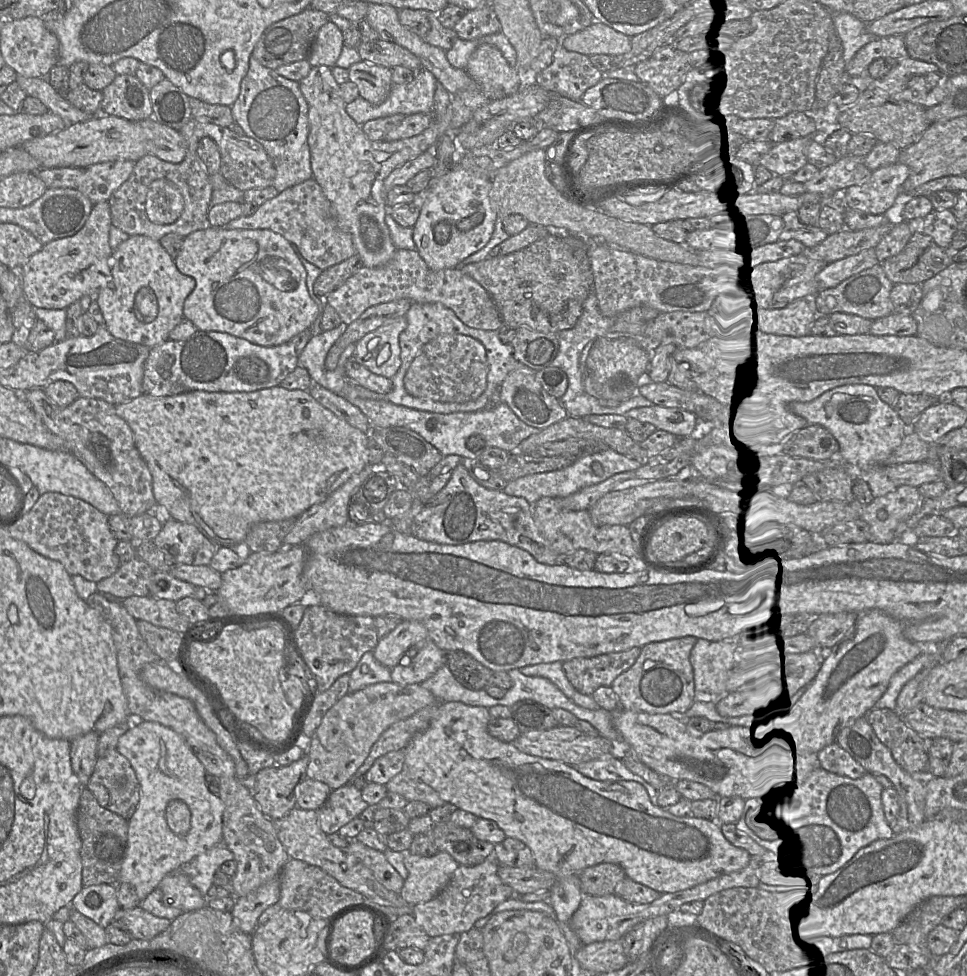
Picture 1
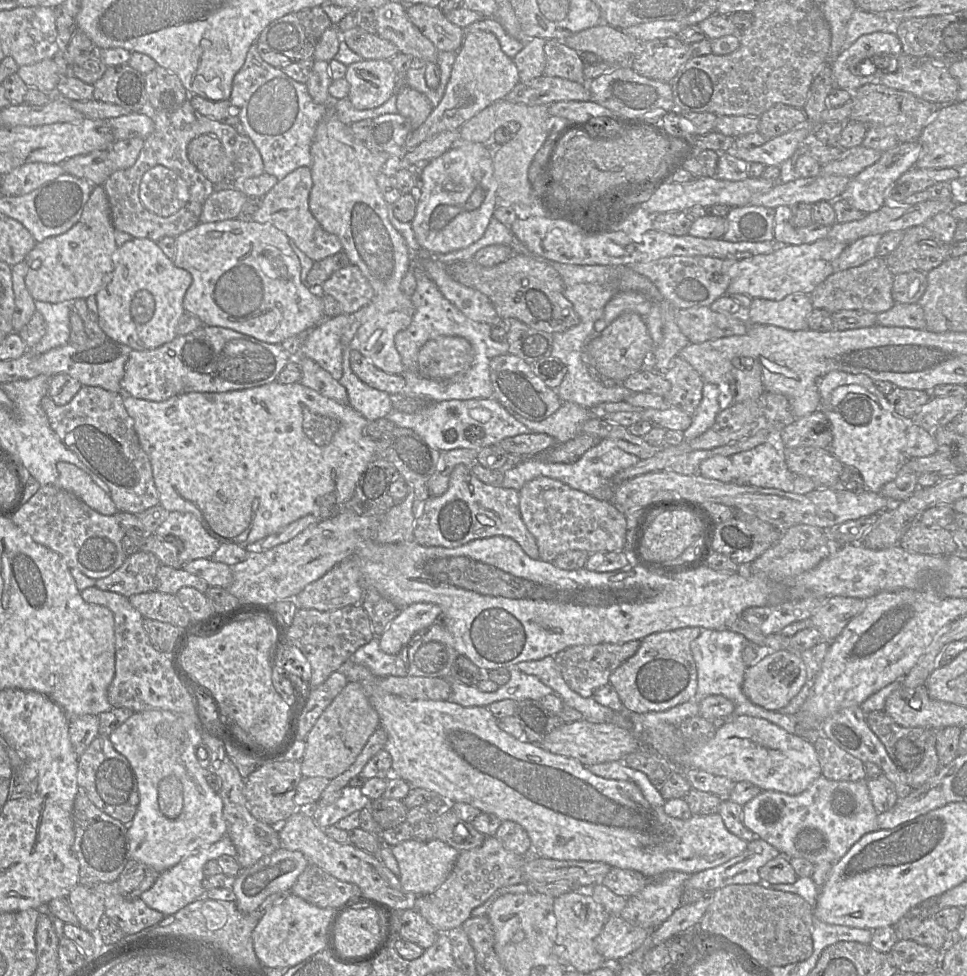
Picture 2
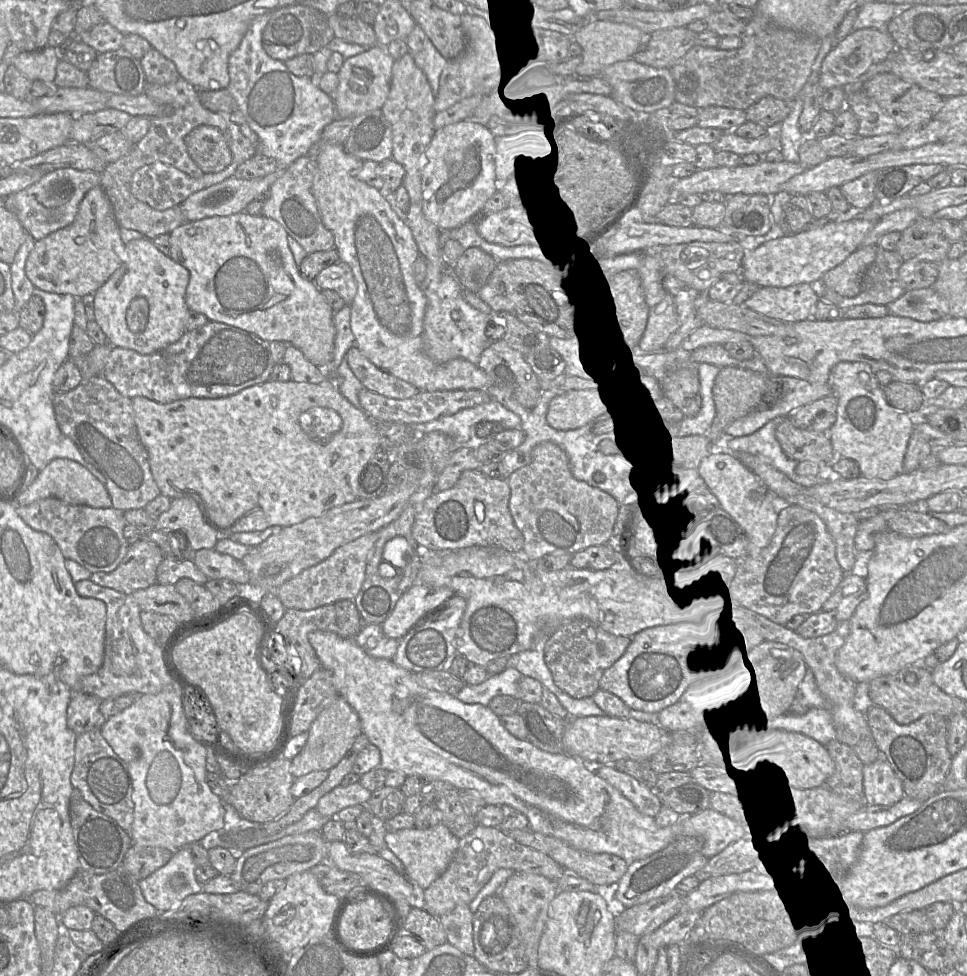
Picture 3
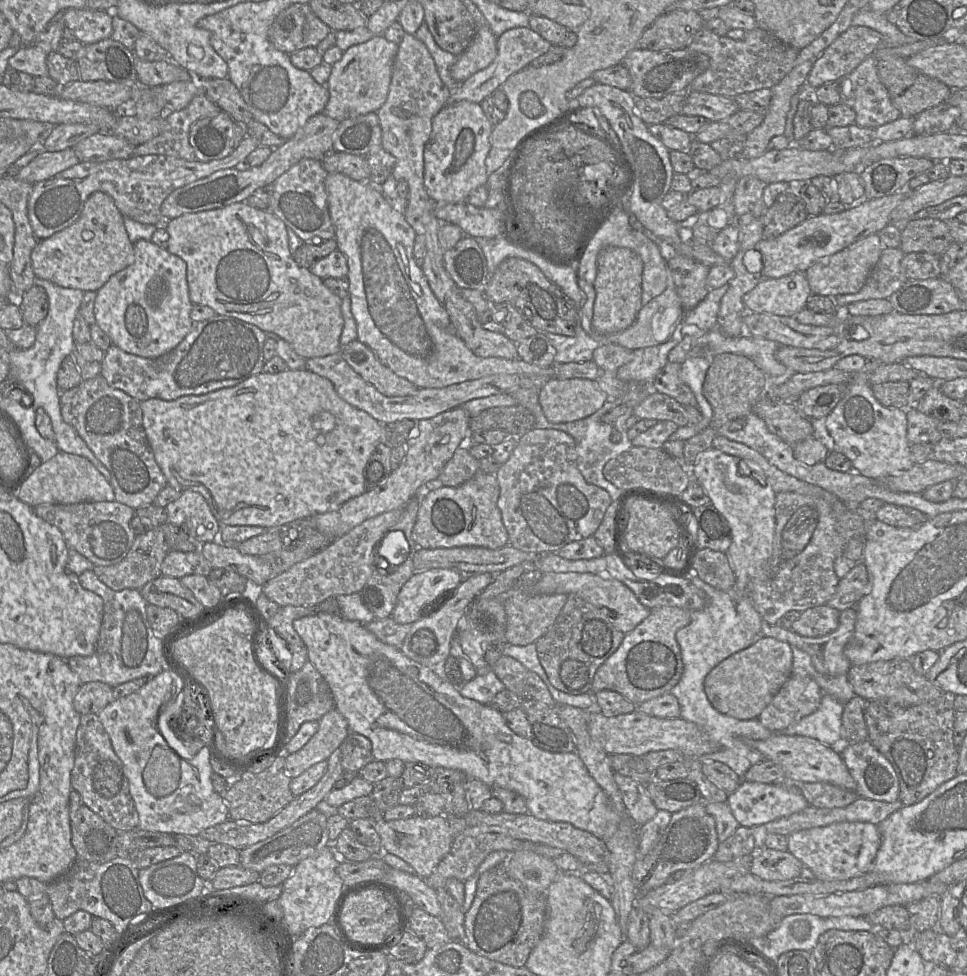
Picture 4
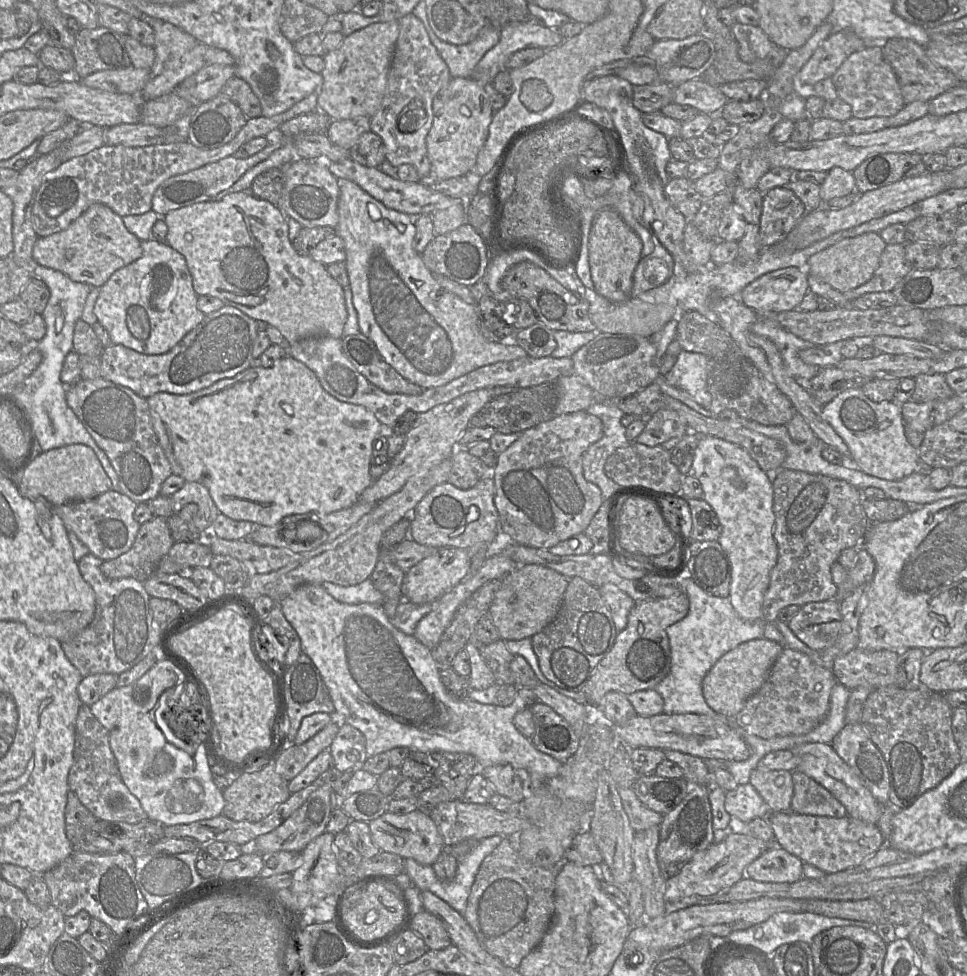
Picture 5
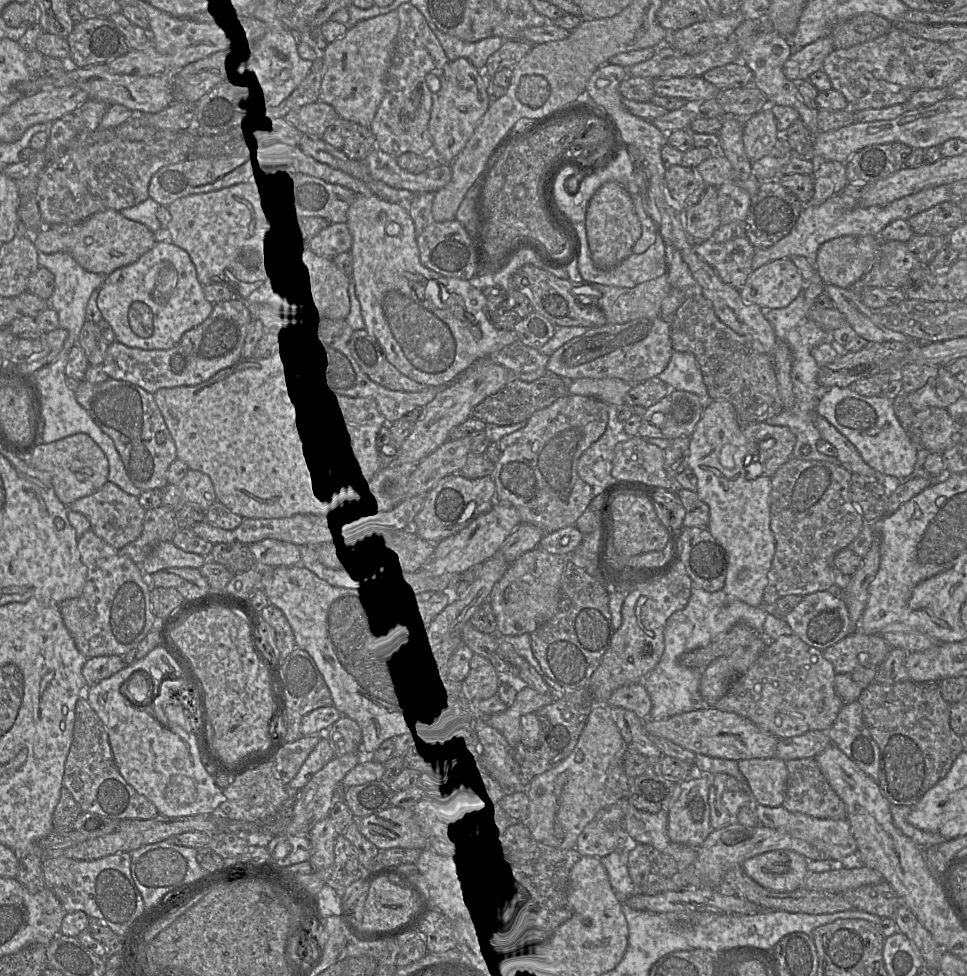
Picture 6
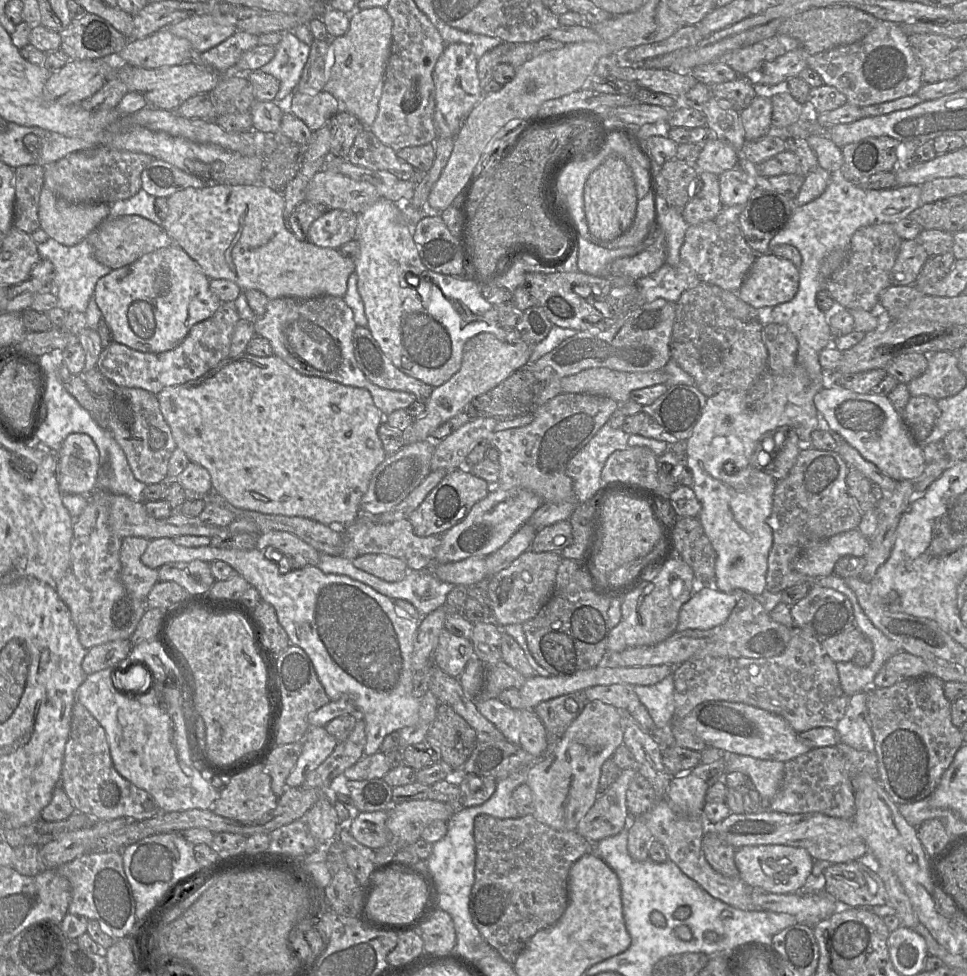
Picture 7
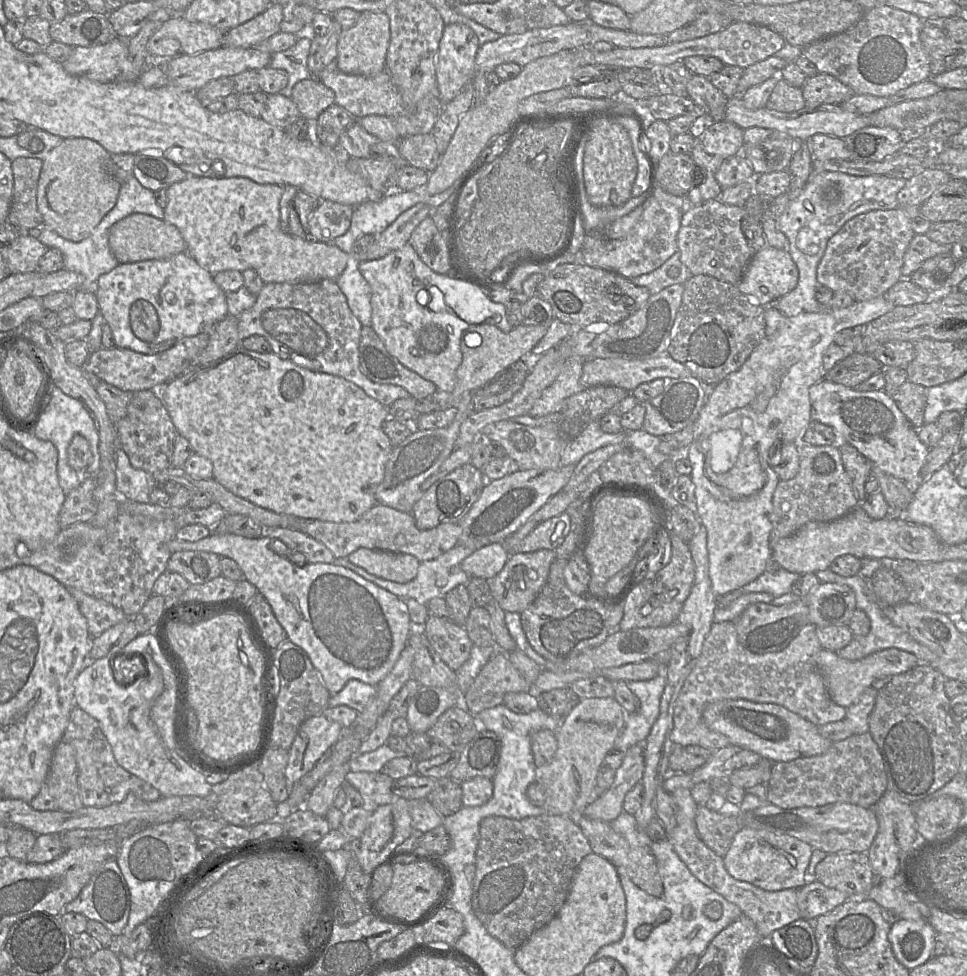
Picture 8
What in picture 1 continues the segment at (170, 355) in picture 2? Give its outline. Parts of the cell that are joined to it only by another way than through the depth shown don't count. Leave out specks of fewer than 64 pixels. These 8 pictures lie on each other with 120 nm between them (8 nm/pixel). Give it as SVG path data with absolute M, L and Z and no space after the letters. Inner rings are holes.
M198 330L185 340L166 340L150 349L144 364L143 394L154 397L191 391L251 392L278 386L298 365L290 343L261 346L225 332Z

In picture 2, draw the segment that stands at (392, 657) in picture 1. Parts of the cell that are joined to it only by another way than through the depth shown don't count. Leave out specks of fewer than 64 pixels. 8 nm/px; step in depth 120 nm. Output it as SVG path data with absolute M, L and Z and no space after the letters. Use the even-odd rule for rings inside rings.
M414 603L403 608L378 637L380 649L397 655L417 633L429 628L440 617L441 608L432 603Z

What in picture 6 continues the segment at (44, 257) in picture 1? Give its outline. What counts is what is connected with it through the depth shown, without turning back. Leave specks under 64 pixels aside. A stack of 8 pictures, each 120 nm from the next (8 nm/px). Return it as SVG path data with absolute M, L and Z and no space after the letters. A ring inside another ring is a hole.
M108 209L74 224L65 234L58 234L48 227L43 227L33 236L32 243L38 252L69 253L86 271L107 276L116 269L137 261L159 238L160 236L146 225L123 217L119 211Z

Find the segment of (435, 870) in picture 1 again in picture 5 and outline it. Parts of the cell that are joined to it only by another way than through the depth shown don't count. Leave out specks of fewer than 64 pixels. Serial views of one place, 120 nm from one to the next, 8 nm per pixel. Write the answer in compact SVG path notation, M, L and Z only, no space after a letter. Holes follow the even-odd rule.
M420 810L407 814L385 812L368 823L372 841L382 852L394 853L403 859L412 858L422 865L432 866L444 851L444 842L435 822Z

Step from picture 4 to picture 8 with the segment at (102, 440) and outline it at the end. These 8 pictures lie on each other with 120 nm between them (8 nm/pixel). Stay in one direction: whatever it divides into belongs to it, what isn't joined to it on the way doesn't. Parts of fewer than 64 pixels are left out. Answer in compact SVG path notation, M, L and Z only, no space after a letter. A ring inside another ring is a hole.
M159 391L133 392L126 415L116 423L116 431L119 447L125 451L134 468L152 475L171 467L178 433Z

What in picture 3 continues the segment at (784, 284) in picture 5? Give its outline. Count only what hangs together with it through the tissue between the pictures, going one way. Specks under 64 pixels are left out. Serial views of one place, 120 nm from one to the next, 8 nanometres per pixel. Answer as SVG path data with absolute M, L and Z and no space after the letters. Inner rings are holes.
M800 283L784 288L758 287L744 306L769 318L792 323L810 318L818 300L815 285Z

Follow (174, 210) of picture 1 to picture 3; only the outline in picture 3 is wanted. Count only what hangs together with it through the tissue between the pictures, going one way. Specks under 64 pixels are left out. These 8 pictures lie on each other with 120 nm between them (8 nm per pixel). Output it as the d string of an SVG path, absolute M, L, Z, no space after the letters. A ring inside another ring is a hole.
M155 162L139 168L131 181L131 192L141 202L148 204L155 210L163 211L179 206L191 194L210 187L223 180L233 177L239 164L231 162L224 170L218 173L204 173L200 178L193 178L172 165Z

